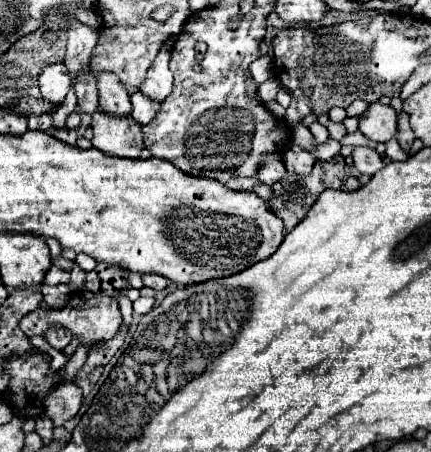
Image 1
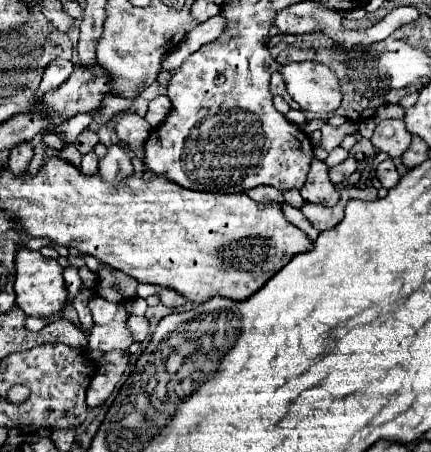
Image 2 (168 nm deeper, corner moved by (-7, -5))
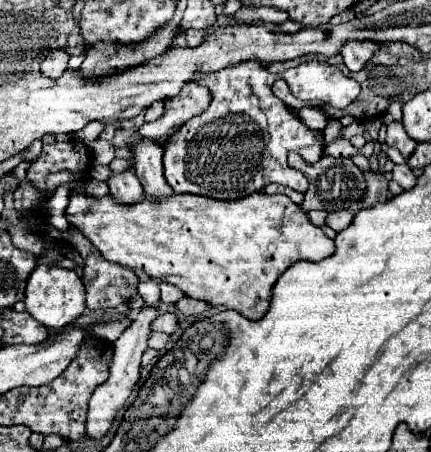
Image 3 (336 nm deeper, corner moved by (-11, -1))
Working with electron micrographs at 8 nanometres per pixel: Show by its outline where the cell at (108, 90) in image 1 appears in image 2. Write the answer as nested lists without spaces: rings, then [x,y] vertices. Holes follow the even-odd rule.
[[[125,112],[117,116],[115,130],[117,130],[121,144],[125,144],[129,150],[137,154],[137,158],[143,160],[143,142],[147,142],[147,134],[153,130],[147,124],[147,120],[133,112]]]

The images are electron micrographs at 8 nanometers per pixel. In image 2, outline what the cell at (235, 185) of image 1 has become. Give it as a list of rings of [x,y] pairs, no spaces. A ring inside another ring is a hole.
[[[257,186],[257,188],[253,188],[253,190],[247,190],[247,194],[255,200],[255,202],[267,202],[267,200],[271,200],[271,202],[285,202],[285,198],[283,198],[283,192],[279,192],[279,190],[275,190],[273,186]]]

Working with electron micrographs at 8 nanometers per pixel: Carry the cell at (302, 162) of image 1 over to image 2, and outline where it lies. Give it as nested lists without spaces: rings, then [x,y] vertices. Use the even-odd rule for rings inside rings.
[[[313,160],[311,172],[307,176],[305,186],[301,188],[301,196],[307,202],[323,204],[323,206],[335,206],[341,198],[339,190],[329,180],[329,166],[321,160]]]

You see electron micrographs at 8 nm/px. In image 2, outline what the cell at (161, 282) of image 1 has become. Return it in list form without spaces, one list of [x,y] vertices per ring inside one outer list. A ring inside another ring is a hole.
[[[161,288],[159,298],[161,298],[161,304],[167,308],[179,308],[179,306],[187,304],[187,298],[183,298],[181,294],[177,294],[175,290],[169,290],[169,288]]]

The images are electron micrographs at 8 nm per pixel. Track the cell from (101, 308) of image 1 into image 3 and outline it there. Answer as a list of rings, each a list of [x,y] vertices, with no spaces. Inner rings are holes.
[[[159,314],[159,316],[151,322],[151,330],[157,330],[157,332],[171,334],[175,328],[177,328],[177,316],[175,316],[175,314]]]

